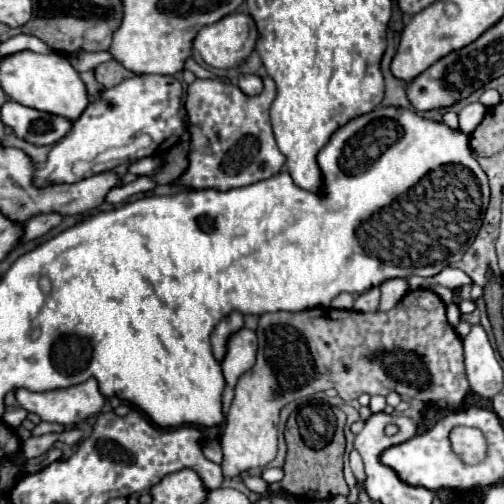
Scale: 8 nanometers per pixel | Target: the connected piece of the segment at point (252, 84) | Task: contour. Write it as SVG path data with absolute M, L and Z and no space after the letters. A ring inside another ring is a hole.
M242 75L238 81L238 87L246 93L246 95L258 95L264 89L264 83L258 75Z

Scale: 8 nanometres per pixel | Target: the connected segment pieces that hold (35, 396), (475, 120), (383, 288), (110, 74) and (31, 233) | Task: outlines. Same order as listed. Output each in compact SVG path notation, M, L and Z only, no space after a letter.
M96 379L44 393L16 389L16 401L26 411L36 413L42 421L60 423L66 427L74 427L90 415L96 415L104 405L104 397L98 391Z
M470 103L470 105L466 105L458 113L458 117L460 117L460 129L466 135L470 135L480 125L480 121L484 119L484 113L486 113L486 107L482 103Z
M386 279L382 285L380 285L380 311L388 311L392 309L404 295L406 291L410 289L408 281L406 279Z
M112 59L112 61L106 61L106 63L100 63L98 67L96 67L96 81L100 83L100 85L104 85L106 89L110 89L110 87L116 87L116 85L120 85L122 81L126 81L126 79L130 79L130 77L136 77L138 73L132 73L130 69L126 69L122 63L118 63L116 59Z
M46 213L46 215L36 215L32 219L28 219L22 227L24 227L24 235L20 239L20 243L28 243L34 241L38 237L44 237L50 229L54 229L58 223L62 221L62 217L58 213Z

